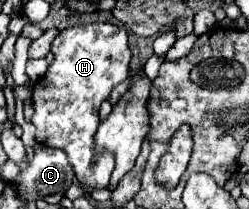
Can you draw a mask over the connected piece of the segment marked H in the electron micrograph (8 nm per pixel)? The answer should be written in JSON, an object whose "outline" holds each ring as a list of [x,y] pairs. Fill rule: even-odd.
{"outline":[[[87,23],[61,31],[51,45],[55,57],[47,73],[33,87],[35,113],[31,123],[37,127],[35,139],[41,145],[65,151],[75,169],[75,177],[93,189],[103,189],[113,171],[113,165],[101,165],[109,161],[109,155],[101,157],[97,165],[91,165],[93,135],[99,125],[101,103],[111,95],[115,85],[129,77],[131,51],[127,37],[125,27],[111,23]]]}

